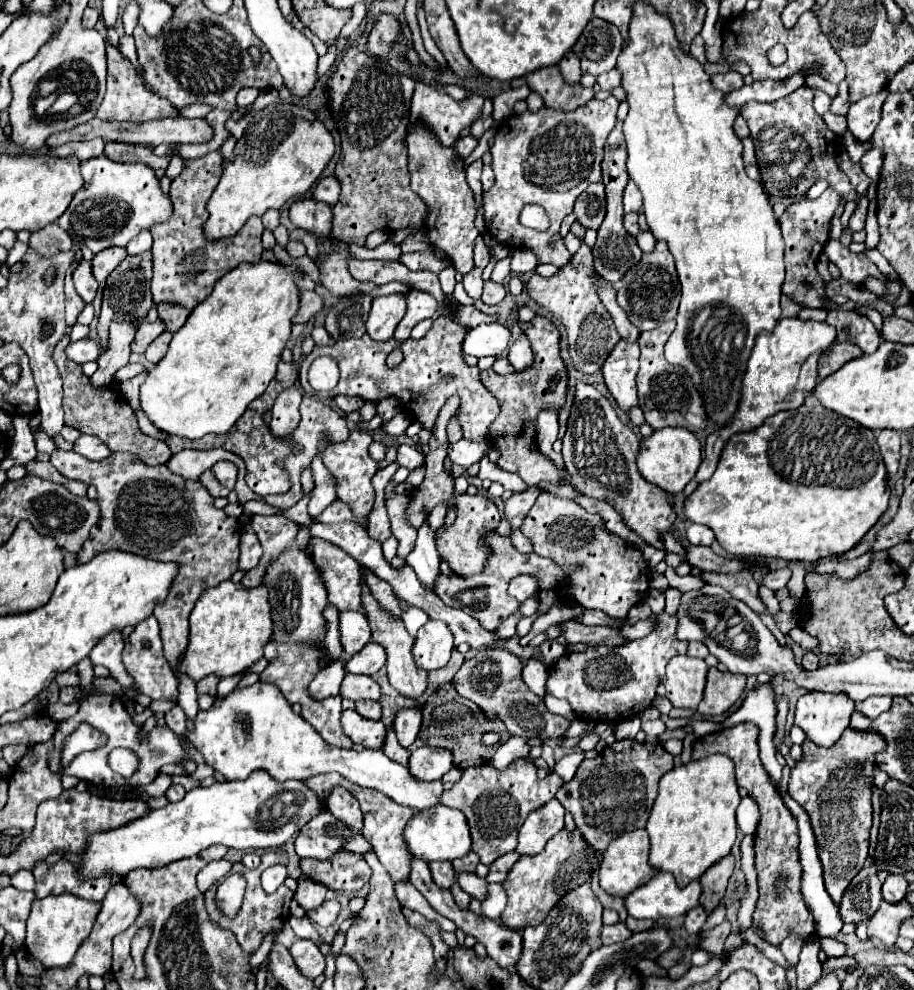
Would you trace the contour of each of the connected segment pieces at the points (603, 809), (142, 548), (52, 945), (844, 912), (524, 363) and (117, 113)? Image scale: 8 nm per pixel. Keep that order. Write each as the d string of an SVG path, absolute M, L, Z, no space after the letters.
M619 740L605 746L597 758L585 758L575 778L563 784L555 796L575 818L585 842L595 846L597 854L603 854L613 838L645 828L657 796L657 782L671 768L673 756L661 744Z
M55 450L51 454L51 464L65 478L93 484L97 488L97 504L101 510L101 518L99 518L97 526L93 526L91 536L85 540L83 548L77 552L77 564L85 564L95 554L107 552L107 550L123 550L123 552L133 552L143 558L179 564L177 578L173 578L173 586L169 588L169 598L165 598L165 602L161 606L155 606L155 610L153 610L153 616L159 620L165 656L175 672L177 658L181 660L181 654L187 648L189 614L191 614L197 598L201 596L203 590L217 586L223 580L229 580L239 570L237 568L239 538L241 538L241 530L243 530L239 520L227 516L223 510L217 510L213 506L213 496L207 492L207 488L199 480L185 480L185 478L173 474L165 466L145 466L135 454L129 454L129 452L113 452L109 458L93 462L77 452Z
M69 892L59 896L47 896L41 900L37 898L27 918L27 938L25 938L27 954L37 958L45 968L65 968L73 960L73 954L77 952L79 944L89 936L99 908L101 902L79 898Z
M859 872L849 888L845 890L843 902L841 902L841 920L859 924L863 920L869 920L871 914L877 912L877 906L881 904L881 882L873 880L873 876Z
M521 334L509 348L509 362L513 364L515 370L523 370L523 368L529 368L533 364L533 352L531 352L531 346L529 346L529 340L525 334Z
M107 42L107 60L109 60L107 92L105 92L105 98L103 98L101 106L97 108L97 118L109 120L109 122L113 122L113 120L119 120L119 122L121 120L147 122L147 120L161 120L165 116L177 116L179 114L177 108L169 100L165 100L165 98L149 92L143 86L143 80L139 78L139 74L133 68L133 64L111 42Z

